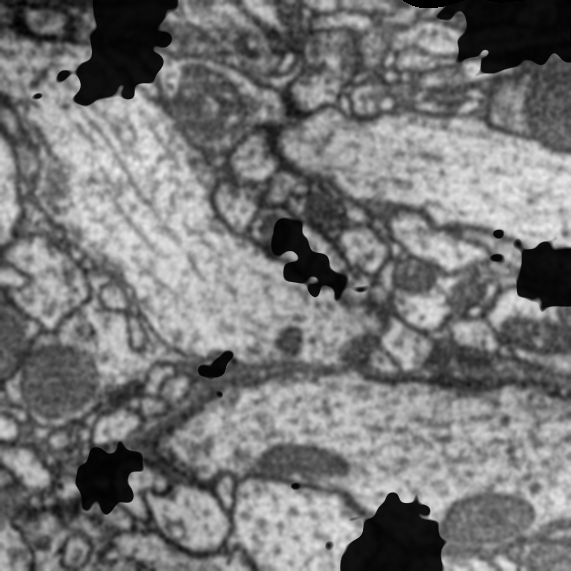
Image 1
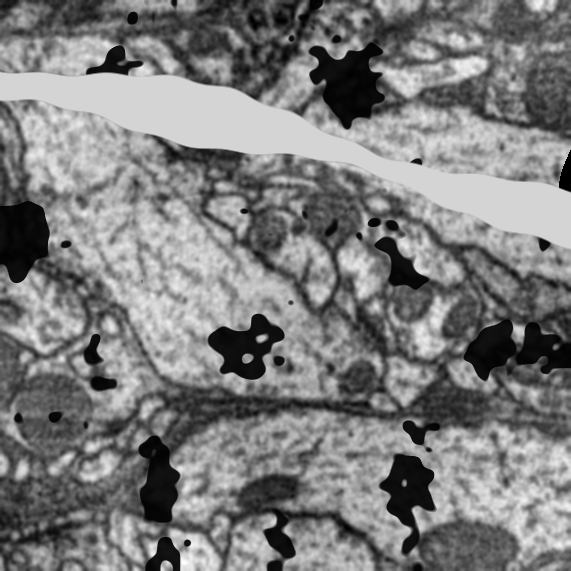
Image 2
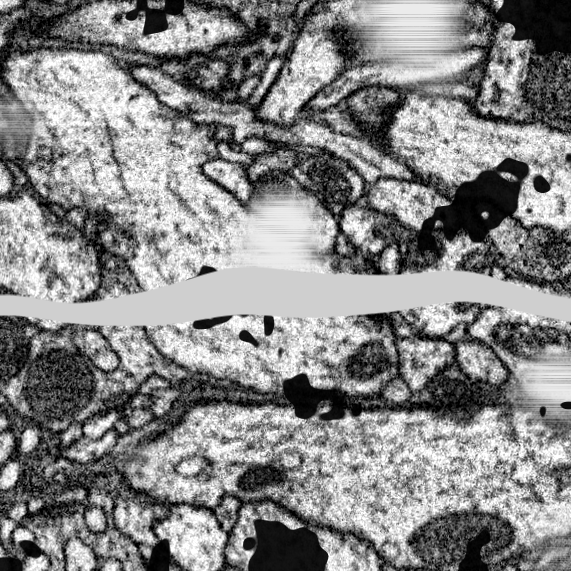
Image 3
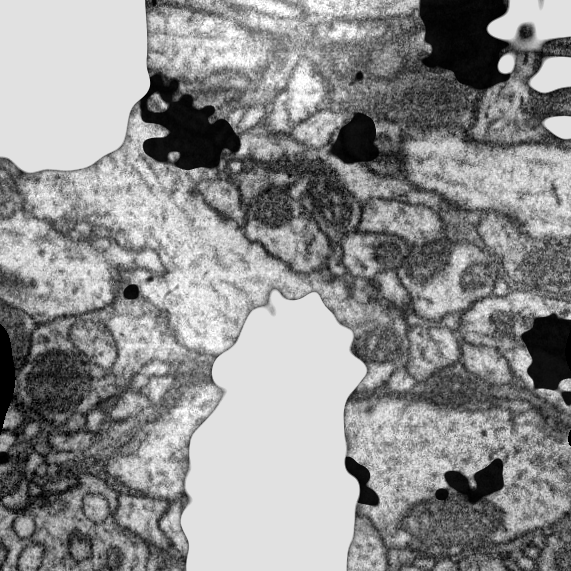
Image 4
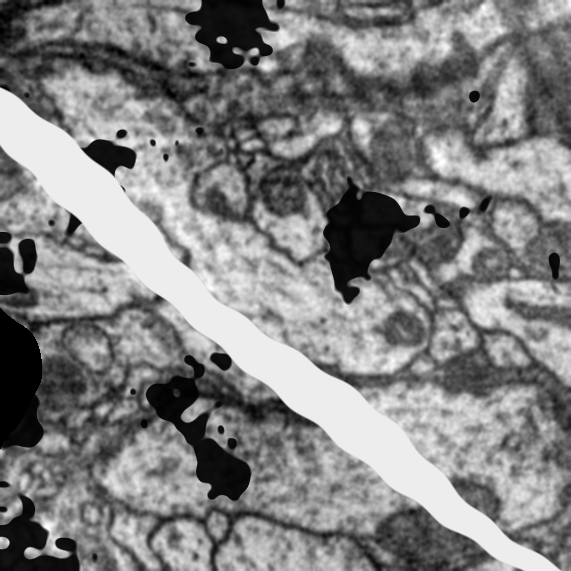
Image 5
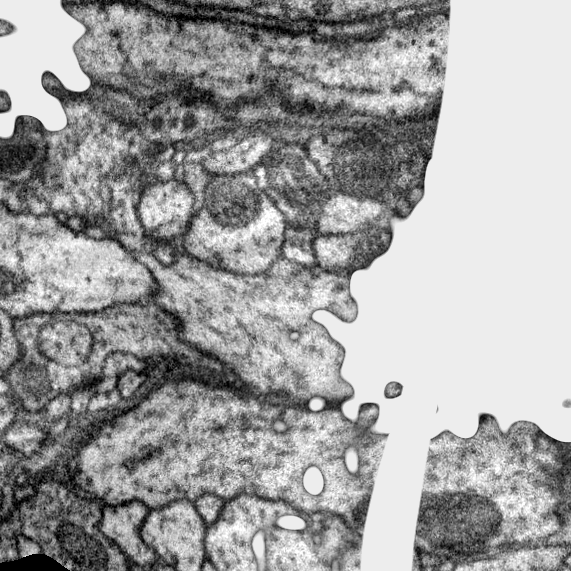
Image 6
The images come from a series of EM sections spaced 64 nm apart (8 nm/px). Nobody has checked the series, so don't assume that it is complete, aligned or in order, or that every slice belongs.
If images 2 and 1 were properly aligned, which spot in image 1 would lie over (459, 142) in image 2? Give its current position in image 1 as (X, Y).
(457, 155)

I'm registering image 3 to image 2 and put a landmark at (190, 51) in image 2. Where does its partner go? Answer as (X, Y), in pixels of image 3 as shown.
(184, 79)

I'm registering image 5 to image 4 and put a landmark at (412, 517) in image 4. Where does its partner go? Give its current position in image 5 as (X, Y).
(400, 532)

